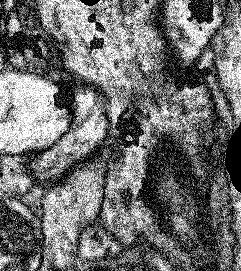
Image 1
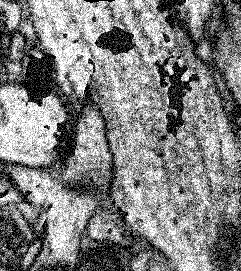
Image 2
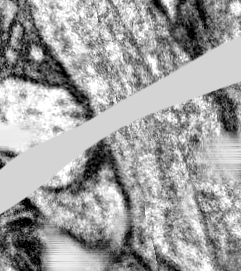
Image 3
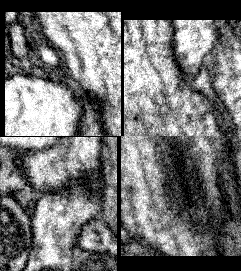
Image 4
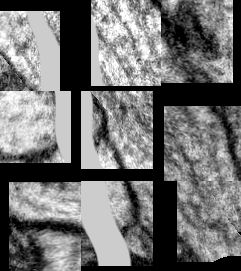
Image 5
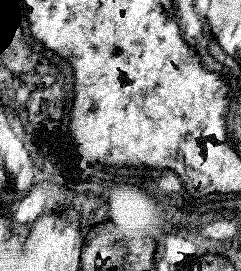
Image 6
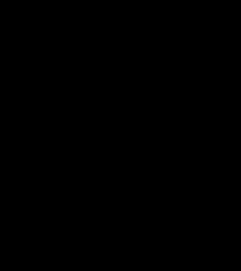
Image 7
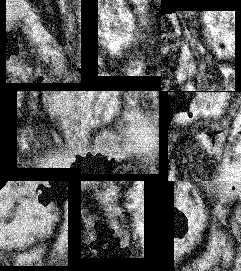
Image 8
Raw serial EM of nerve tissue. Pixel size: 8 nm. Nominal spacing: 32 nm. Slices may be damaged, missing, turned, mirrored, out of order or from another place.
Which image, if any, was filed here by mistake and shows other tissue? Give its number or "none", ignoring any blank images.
6

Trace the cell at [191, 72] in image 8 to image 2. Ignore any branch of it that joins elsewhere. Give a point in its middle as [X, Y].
[18, 46]

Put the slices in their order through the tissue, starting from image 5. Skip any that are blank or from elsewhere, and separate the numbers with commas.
5, 3, 2, 4, 1, 8

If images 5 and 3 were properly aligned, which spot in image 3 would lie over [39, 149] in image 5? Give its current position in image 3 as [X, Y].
[79, 182]

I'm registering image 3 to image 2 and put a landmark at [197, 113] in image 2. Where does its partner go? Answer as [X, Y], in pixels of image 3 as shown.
[198, 125]

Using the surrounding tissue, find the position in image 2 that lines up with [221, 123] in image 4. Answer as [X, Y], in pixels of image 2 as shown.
[224, 100]

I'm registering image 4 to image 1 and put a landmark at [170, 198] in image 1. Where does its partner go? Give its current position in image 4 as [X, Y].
[177, 189]

